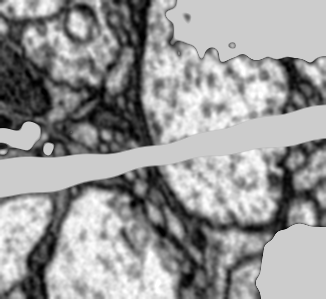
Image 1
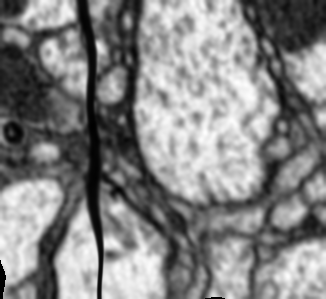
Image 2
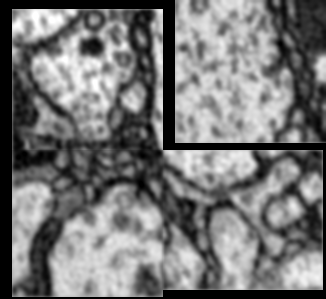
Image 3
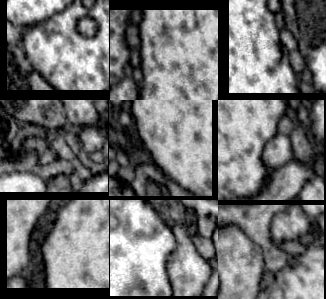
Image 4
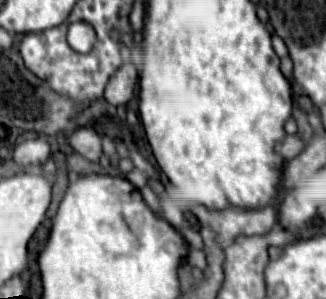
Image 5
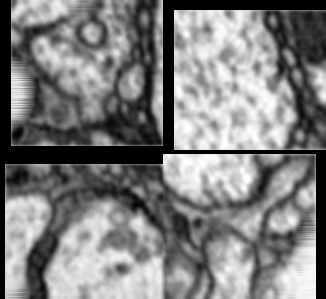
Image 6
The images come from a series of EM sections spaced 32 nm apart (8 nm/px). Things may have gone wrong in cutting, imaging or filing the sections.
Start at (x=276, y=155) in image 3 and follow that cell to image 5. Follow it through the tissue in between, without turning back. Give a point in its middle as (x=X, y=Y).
(x=291, y=147)

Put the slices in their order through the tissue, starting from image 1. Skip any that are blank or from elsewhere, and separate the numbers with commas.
1, 5, 2, 6, 4, 3

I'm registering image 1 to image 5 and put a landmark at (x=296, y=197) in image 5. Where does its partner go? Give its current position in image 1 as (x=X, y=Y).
(x=298, y=212)

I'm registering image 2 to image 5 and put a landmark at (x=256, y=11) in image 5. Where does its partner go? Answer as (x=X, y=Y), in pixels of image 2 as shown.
(x=245, y=11)

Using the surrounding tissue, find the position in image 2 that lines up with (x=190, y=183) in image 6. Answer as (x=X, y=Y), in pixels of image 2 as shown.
(x=185, y=179)

